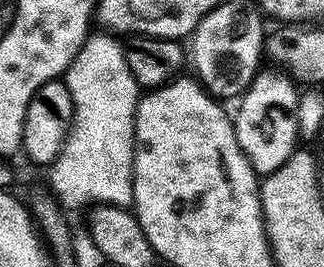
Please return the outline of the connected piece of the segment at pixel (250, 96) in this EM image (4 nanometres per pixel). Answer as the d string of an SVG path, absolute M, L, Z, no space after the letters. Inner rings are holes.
M259 72L237 103L238 111L232 114L236 140L259 176L276 172L276 168L283 166L296 153L294 145L298 142L299 87L285 73L276 73Z

